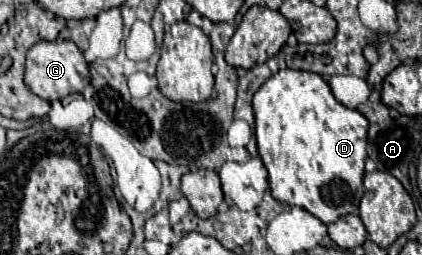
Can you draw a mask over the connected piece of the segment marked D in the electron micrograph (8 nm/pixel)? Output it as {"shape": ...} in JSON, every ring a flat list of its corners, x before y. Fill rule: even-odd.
{"shape":[[282,69,272,75,254,95,254,117,256,117,256,141,258,151,268,171,272,197,280,203,304,207,316,215,322,223,334,223,342,215,350,213,360,197,364,195,364,161,366,153,366,131,368,119,350,107,344,107,330,91,328,83,312,71]]}

